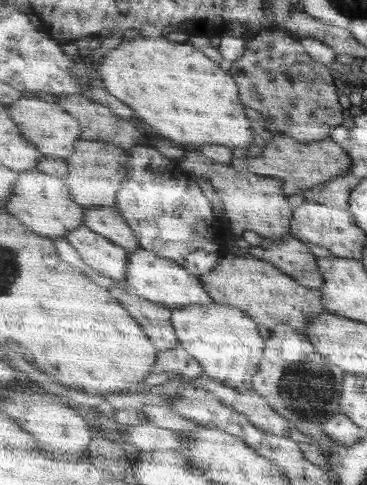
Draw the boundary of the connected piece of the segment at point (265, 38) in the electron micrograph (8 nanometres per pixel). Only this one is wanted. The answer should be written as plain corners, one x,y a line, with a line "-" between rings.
275,27
267,29
258,36
250,37
247,46
248,51
244,53
244,57
228,64
229,70
240,84
242,101
262,113
267,119
274,119
279,132
309,144
327,140
340,125
345,123
348,114
342,107
336,78
330,73
330,65
317,62
312,54
308,53
300,36
296,36
288,29

